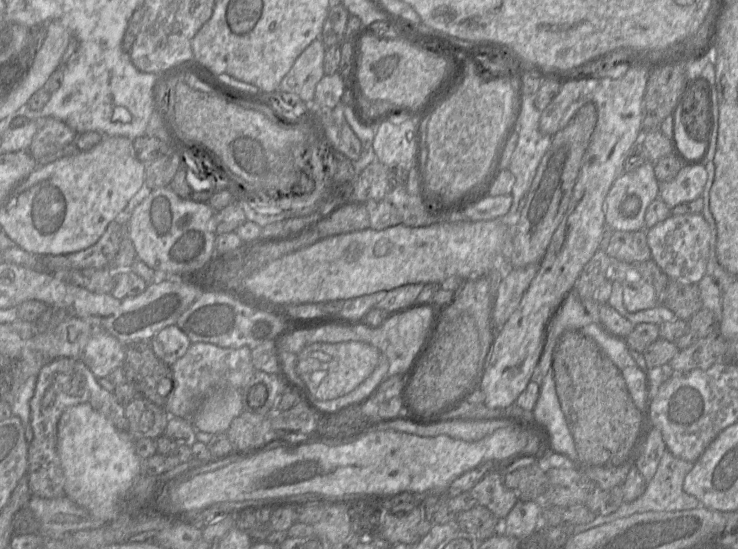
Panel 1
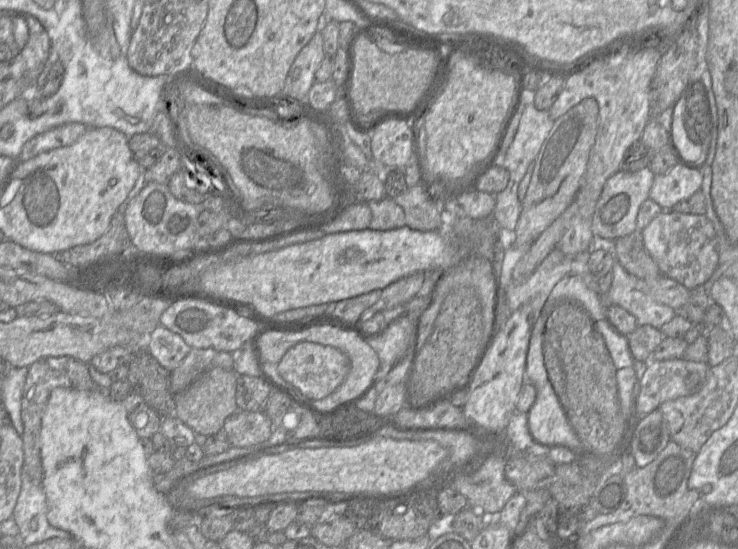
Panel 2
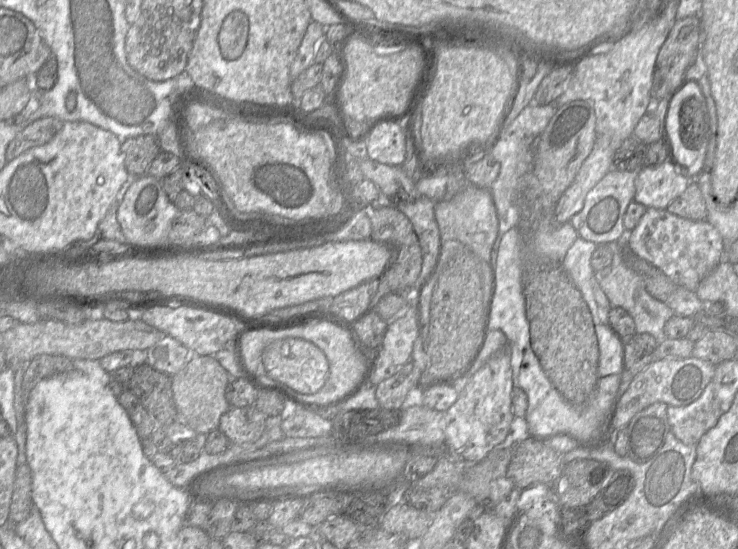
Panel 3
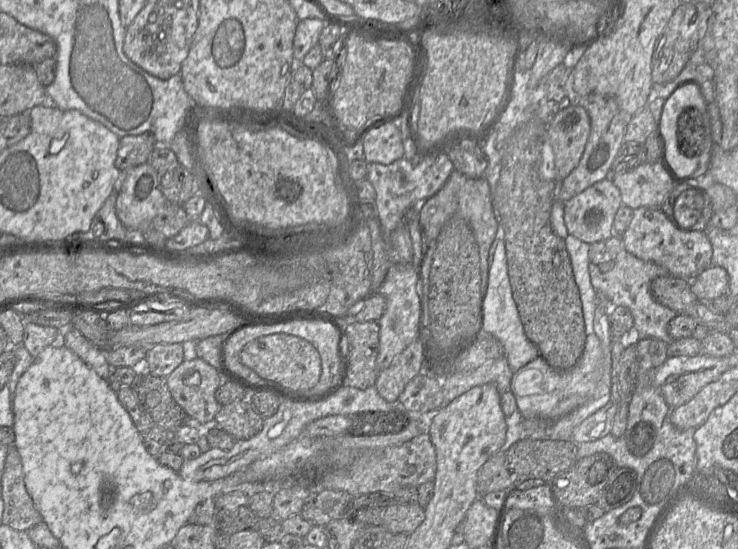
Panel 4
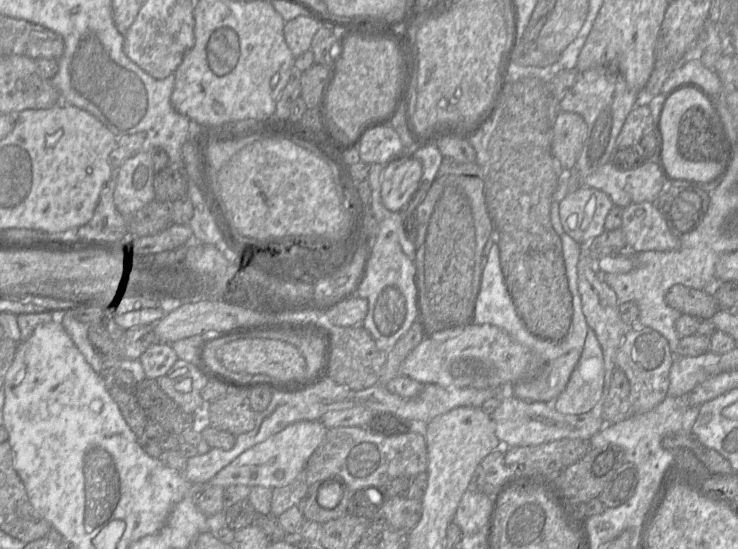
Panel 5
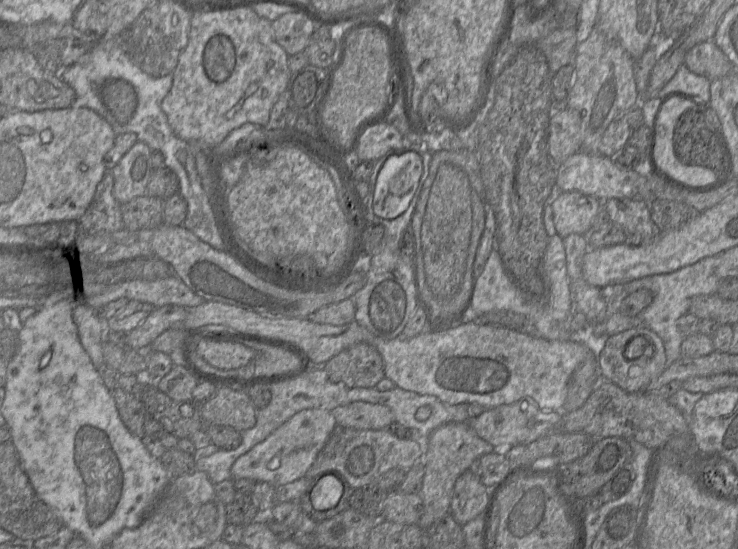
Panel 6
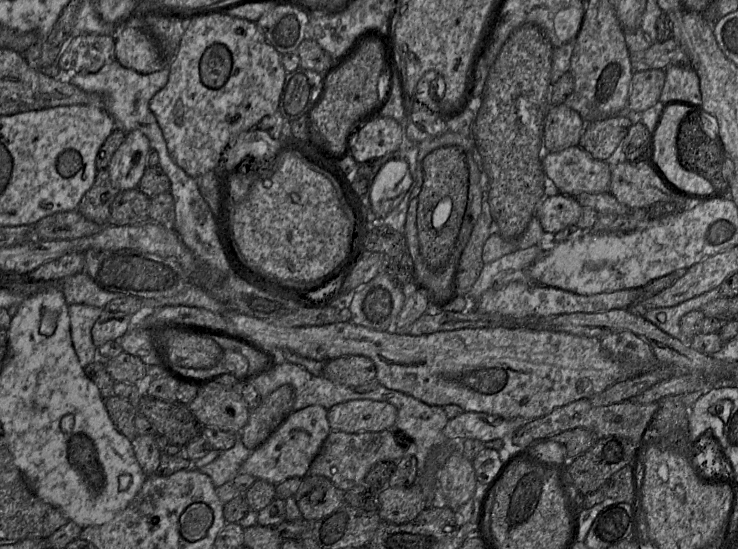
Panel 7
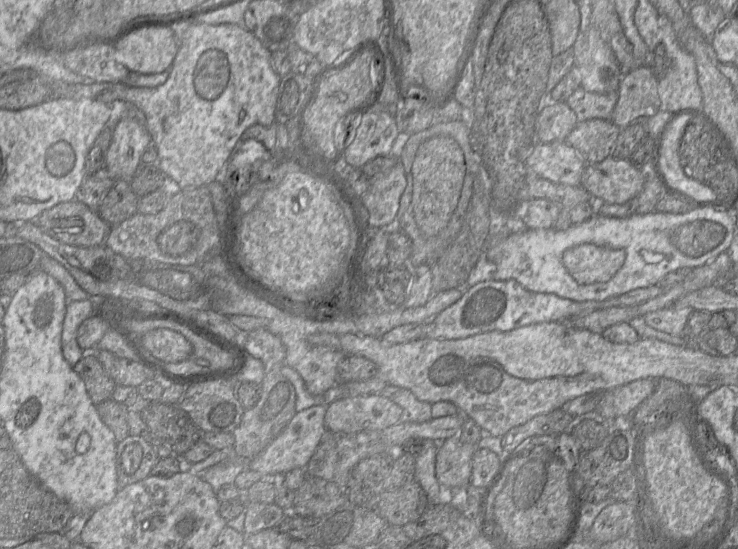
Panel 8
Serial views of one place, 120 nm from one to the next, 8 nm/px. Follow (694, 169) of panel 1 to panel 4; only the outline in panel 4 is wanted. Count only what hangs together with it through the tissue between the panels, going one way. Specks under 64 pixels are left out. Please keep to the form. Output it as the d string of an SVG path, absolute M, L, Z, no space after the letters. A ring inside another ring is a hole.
M662 162L643 163L625 173L611 173L622 204L630 208L659 207L678 182Z

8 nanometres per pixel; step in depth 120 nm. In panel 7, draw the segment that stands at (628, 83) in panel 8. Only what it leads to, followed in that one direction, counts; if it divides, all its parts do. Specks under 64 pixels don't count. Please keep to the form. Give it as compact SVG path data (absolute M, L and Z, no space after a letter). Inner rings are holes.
M663 69L635 71L630 84L628 111L641 114L653 107L659 101L665 77Z

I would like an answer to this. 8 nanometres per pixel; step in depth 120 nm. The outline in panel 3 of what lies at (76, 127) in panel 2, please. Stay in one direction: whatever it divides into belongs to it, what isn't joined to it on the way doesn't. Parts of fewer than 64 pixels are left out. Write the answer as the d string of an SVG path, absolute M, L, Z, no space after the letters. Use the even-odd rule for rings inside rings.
M44 117L25 126L8 144L5 154L7 162L33 147L50 141L60 131L63 123L55 117Z

